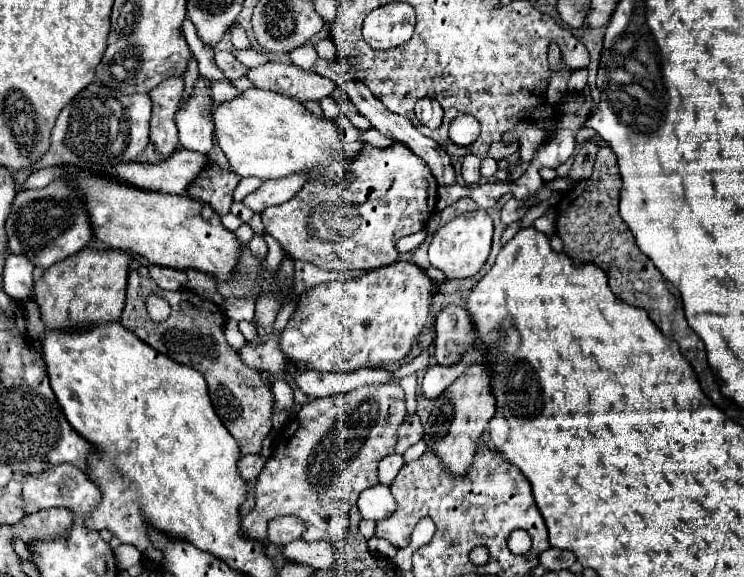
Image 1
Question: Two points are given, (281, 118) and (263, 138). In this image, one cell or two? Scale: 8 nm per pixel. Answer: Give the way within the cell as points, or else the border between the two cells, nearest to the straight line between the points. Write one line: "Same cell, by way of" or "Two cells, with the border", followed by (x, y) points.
Same cell, by way of (266, 122)

